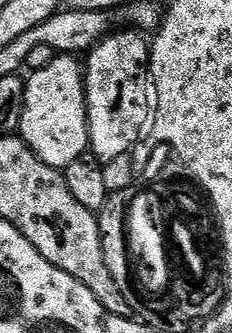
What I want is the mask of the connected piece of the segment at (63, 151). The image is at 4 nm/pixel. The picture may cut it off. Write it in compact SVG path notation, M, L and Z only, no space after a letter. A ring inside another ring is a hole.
M61 54L41 70L27 75L19 137L40 161L63 171L74 160L85 157L88 145L88 113L84 95L84 68L79 57Z

